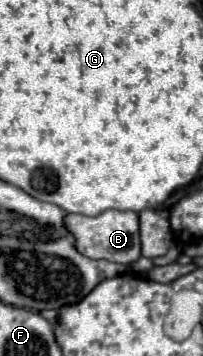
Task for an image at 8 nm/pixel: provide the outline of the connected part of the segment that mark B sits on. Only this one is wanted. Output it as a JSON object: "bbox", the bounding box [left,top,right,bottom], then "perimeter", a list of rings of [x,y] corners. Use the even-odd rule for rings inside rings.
{"bbox":[66,210,140,270],"perimeter":[[[106,210],[94,218],[82,216],[82,214],[68,214],[66,226],[70,226],[70,232],[76,236],[78,250],[86,254],[88,258],[106,258],[110,262],[124,264],[130,270],[130,264],[140,258],[140,234],[139,234],[139,212],[131,210]]]}

